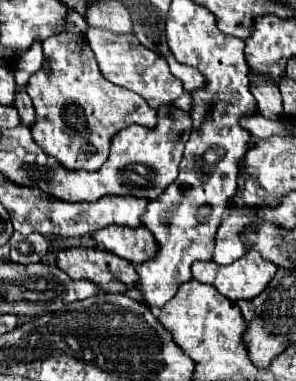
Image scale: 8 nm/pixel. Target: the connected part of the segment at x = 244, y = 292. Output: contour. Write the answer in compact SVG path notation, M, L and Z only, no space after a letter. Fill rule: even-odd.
M248 251L248 255L242 255L240 259L224 267L212 261L198 261L192 265L192 275L196 281L216 287L230 301L240 301L260 295L276 275L276 269L278 267L262 259L258 251Z

